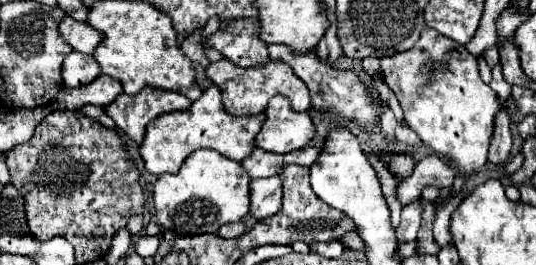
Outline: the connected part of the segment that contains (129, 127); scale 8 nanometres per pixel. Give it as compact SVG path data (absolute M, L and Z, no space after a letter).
M145 87L145 91L139 91L137 95L121 93L109 107L105 107L105 113L125 135L135 143L141 143L149 121L163 113L187 111L189 107L191 101L179 91L157 91L153 87Z

